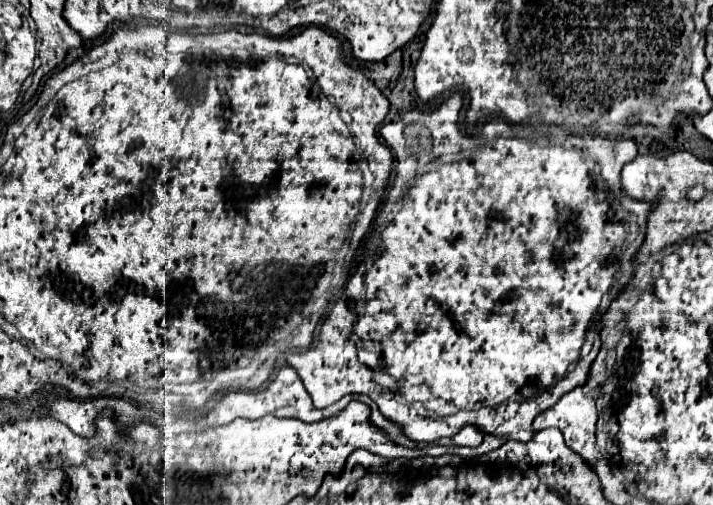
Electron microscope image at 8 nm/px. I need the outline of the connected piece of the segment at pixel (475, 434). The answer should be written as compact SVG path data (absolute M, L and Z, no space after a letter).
M465 426L465 428L461 428L455 436L451 436L451 438L441 438L441 440L437 440L437 442L433 442L433 446L471 446L471 448L475 448L475 446L479 446L481 444L481 440L483 440L483 432L477 428L477 426Z

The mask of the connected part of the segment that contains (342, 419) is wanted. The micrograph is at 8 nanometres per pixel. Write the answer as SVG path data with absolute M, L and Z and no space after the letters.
M349 402L347 408L335 416L335 424L343 424L343 444L351 444L351 450L365 448L367 450L367 420L371 416L371 408L363 402Z

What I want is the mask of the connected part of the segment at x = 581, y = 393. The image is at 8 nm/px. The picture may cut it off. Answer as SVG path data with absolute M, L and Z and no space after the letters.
M591 378L587 384L571 390L567 396L563 396L553 408L541 412L535 420L533 420L533 430L539 432L543 430L543 426L557 426L563 436L565 436L565 444L577 452L581 458L585 460L597 460L603 458L595 446L595 424L597 424L597 408L595 408L595 396L597 392L591 386Z

